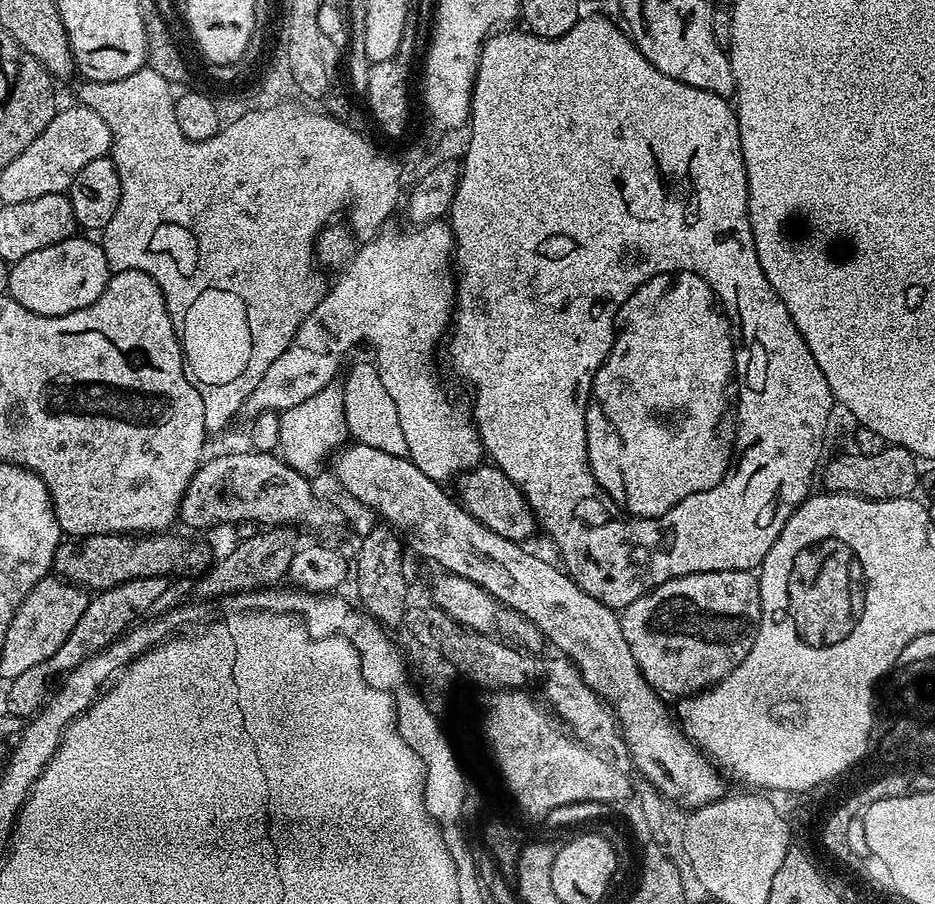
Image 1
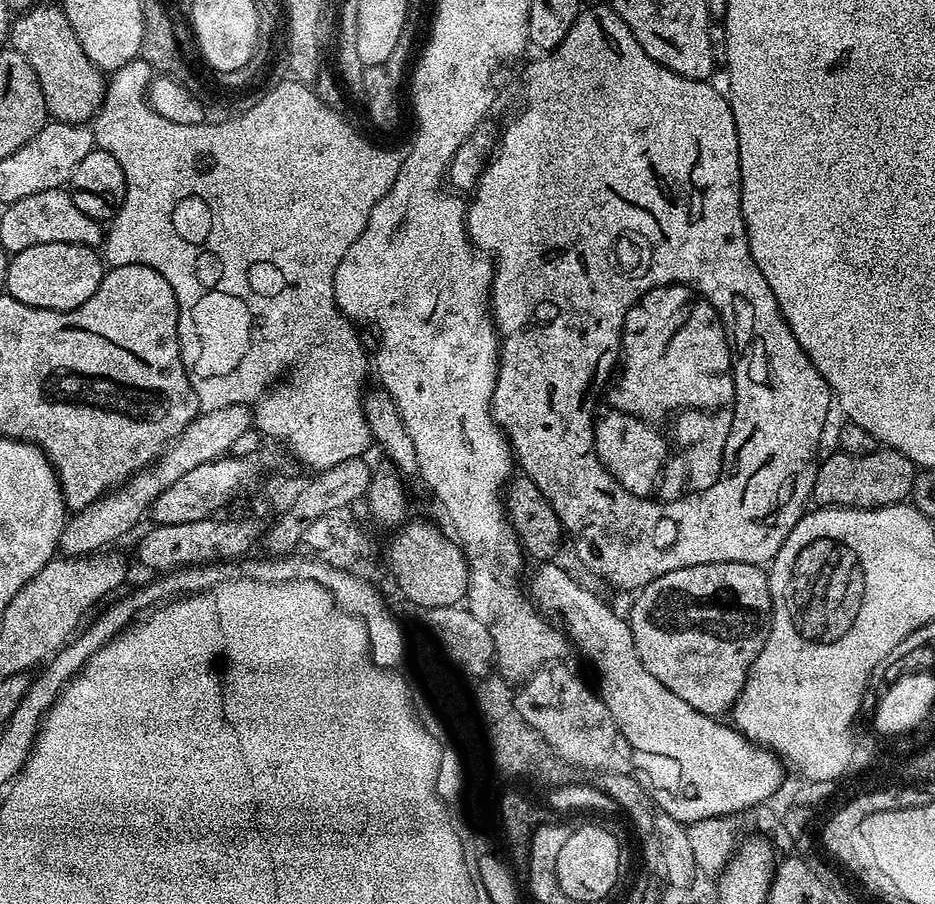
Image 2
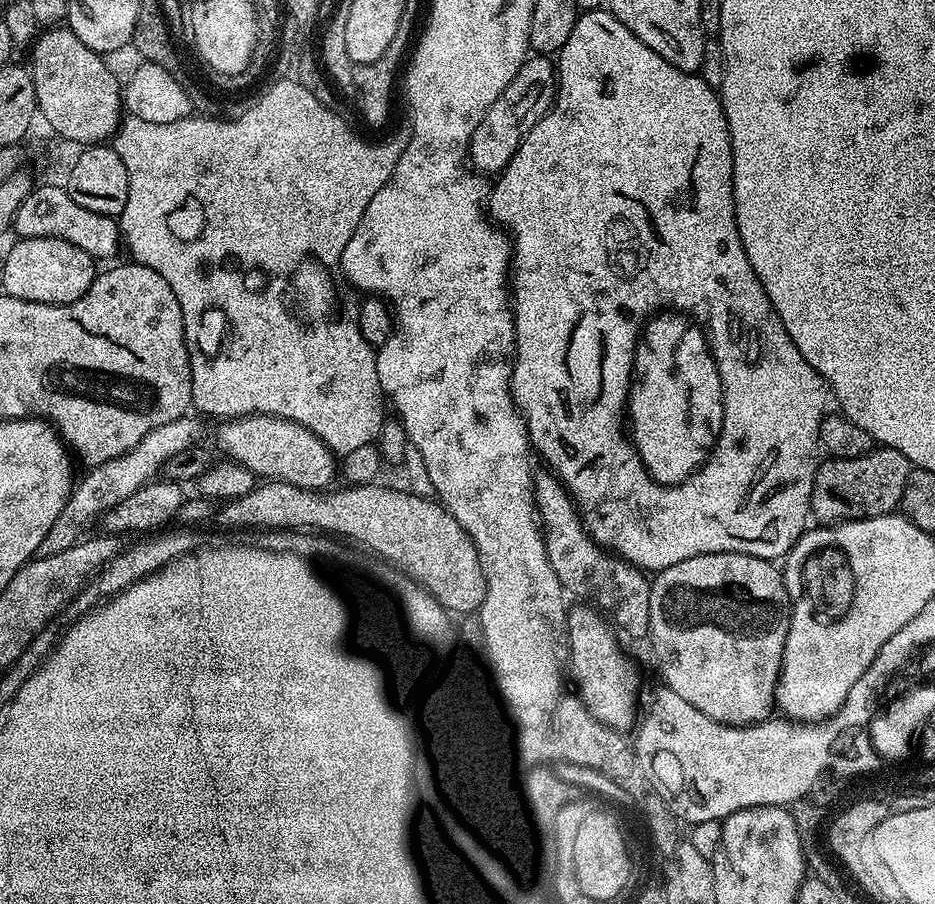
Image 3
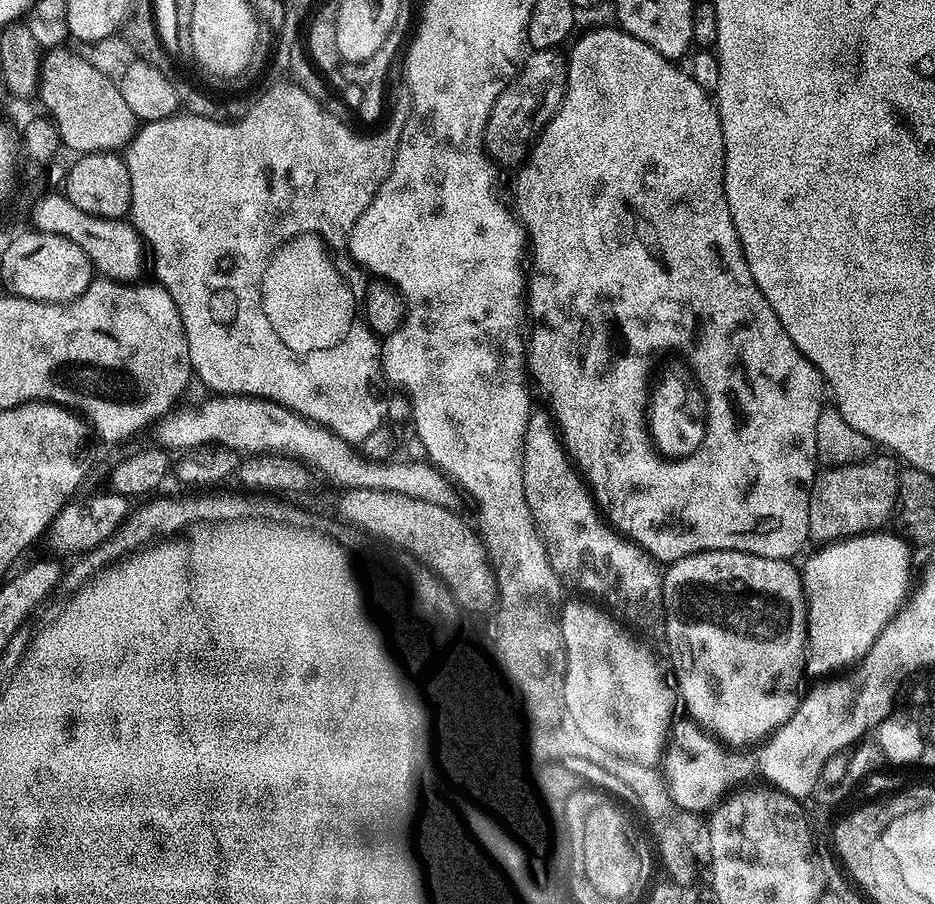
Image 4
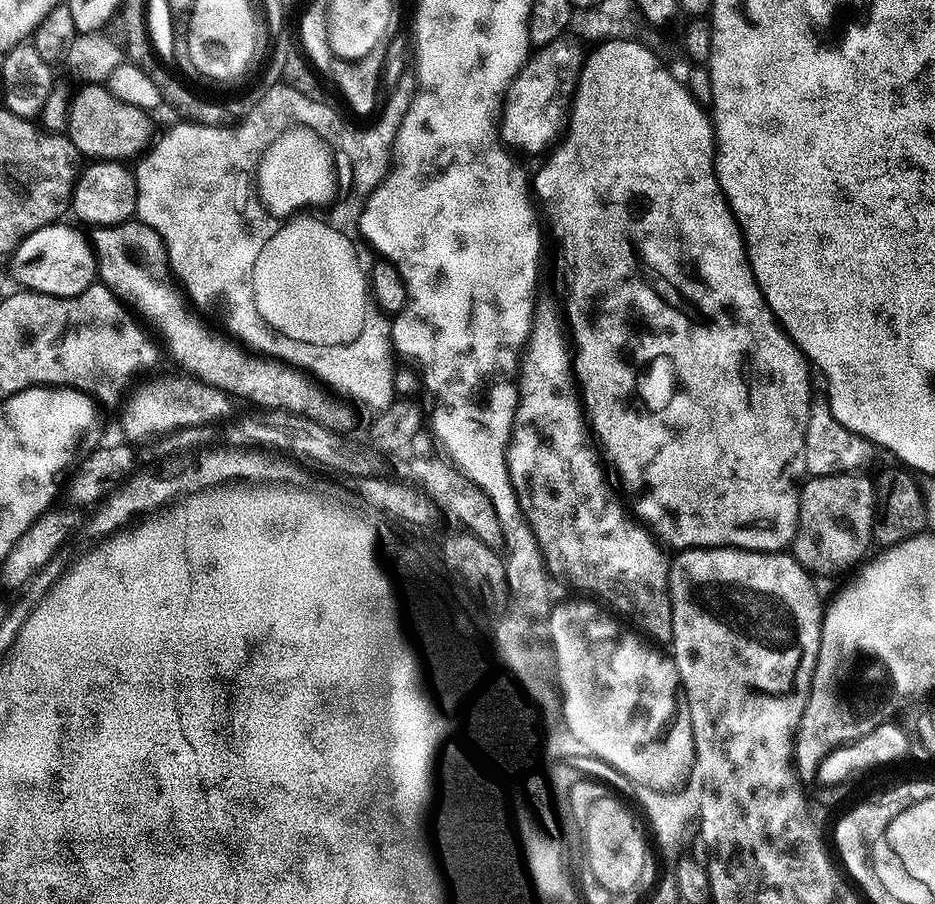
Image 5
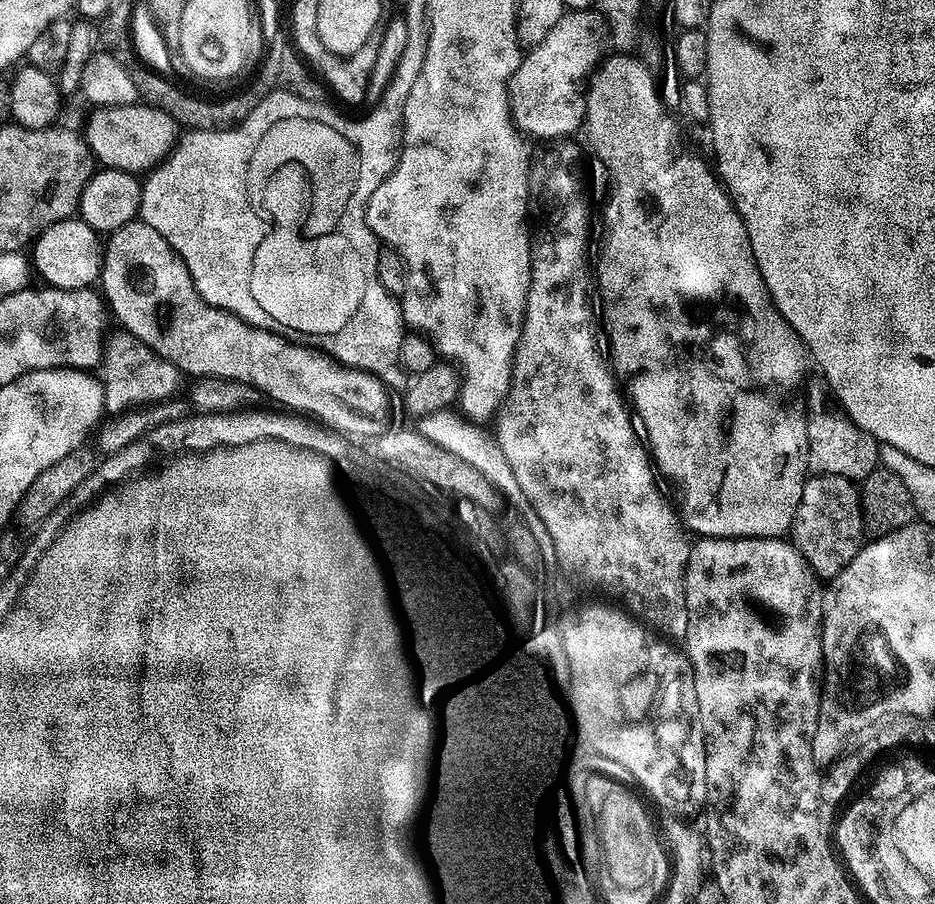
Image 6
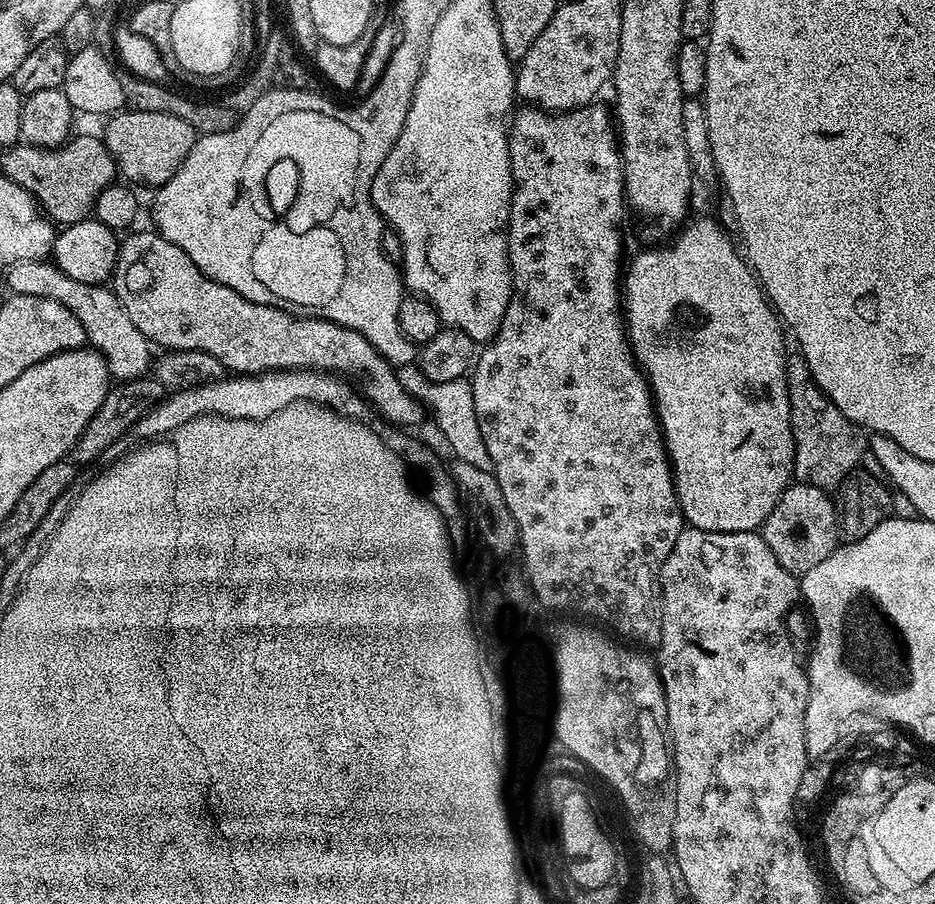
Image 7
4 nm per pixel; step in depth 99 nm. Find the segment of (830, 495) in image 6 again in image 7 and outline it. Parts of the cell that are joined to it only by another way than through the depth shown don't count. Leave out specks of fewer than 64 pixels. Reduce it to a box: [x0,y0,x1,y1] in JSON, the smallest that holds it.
[762,483,838,574]

